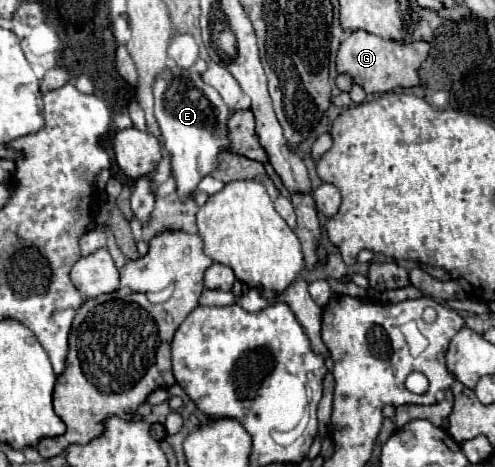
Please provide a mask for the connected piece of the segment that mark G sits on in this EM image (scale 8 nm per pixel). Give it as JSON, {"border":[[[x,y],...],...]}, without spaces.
{"border":[[[363,30],[351,32],[339,46],[337,52],[337,72],[347,72],[353,76],[355,84],[359,84],[367,94],[385,94],[395,88],[411,88],[419,84],[417,70],[421,62],[427,58],[429,44],[427,42],[389,42],[377,38],[375,34],[367,34]]]}

